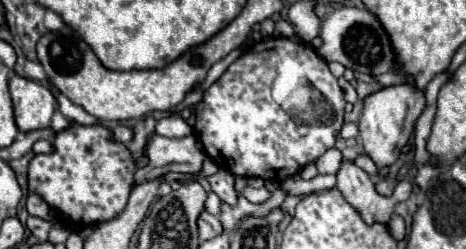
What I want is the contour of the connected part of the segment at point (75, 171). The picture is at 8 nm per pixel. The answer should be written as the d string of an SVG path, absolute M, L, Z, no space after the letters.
M94 124L78 126L56 132L52 140L52 154L36 154L28 166L28 194L38 194L52 210L56 210L60 222L72 228L96 226L100 220L112 220L134 188L132 172L138 164L126 144L112 138L112 130Z

